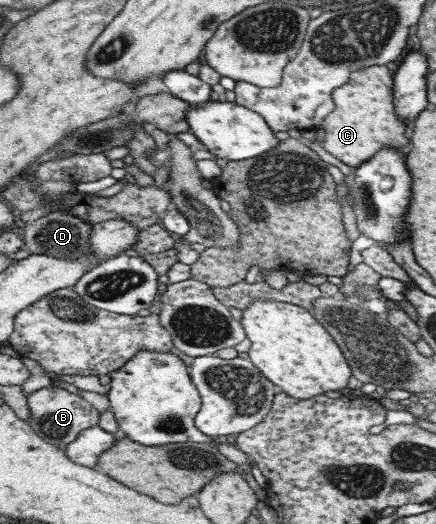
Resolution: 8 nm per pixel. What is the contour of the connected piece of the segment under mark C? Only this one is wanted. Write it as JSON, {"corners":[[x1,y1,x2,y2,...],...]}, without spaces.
{"corners":[[369,66,349,74,348,80,332,91,334,108,321,120,325,137,320,145,324,152,348,167,359,167,385,147,403,149,409,145,405,139,405,125,397,121,393,111,392,75,386,66]]}

